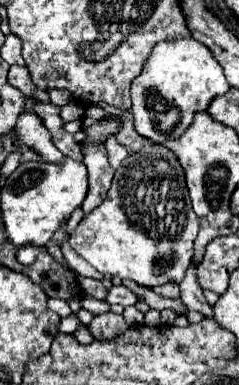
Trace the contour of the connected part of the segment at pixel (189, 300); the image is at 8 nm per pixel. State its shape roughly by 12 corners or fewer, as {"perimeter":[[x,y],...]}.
{"perimeter":[[192,262],[180,282],[180,300],[188,310],[198,310],[212,318],[196,280],[196,264]]}

